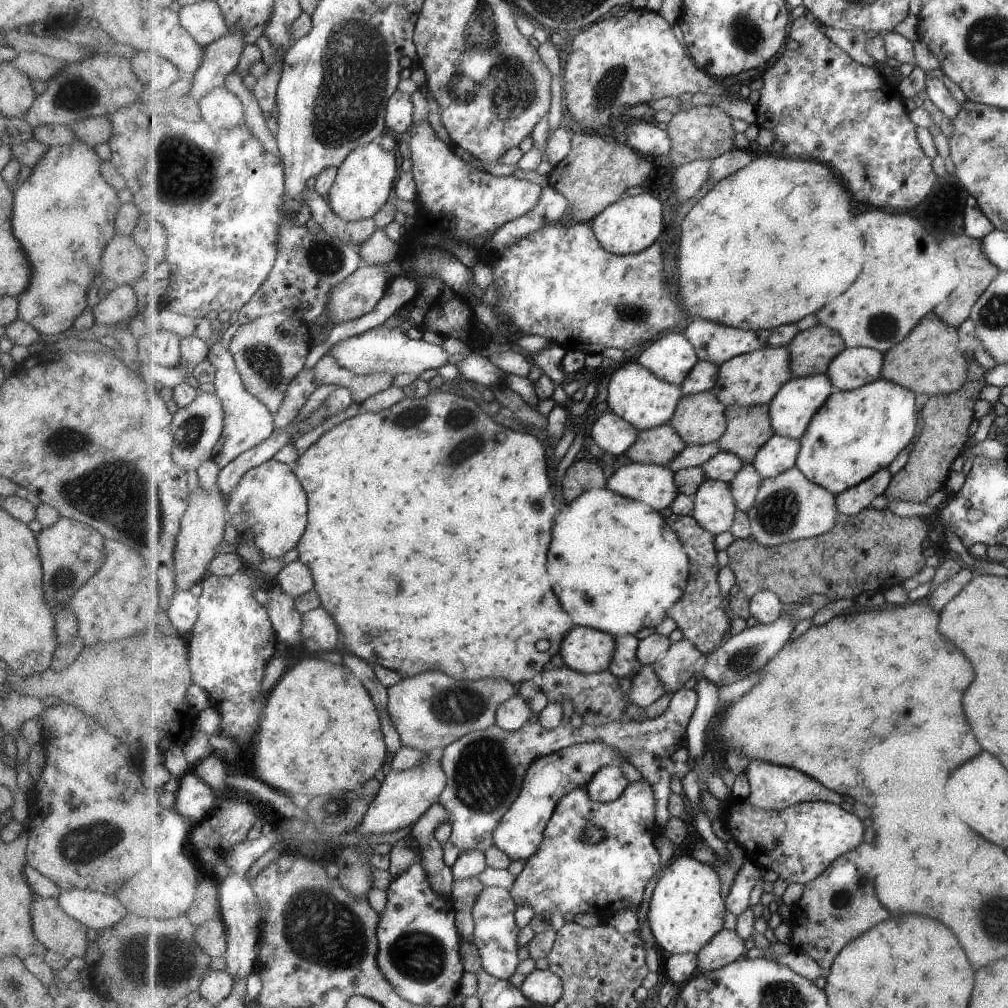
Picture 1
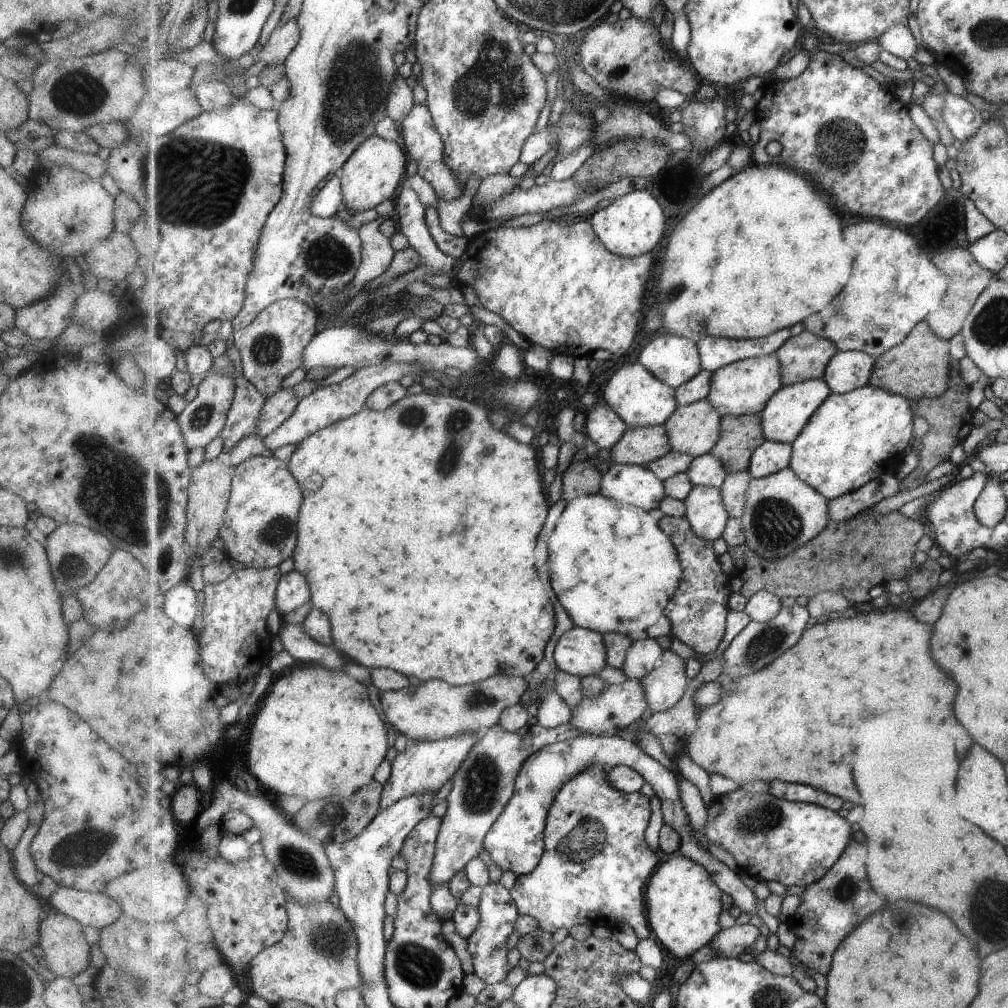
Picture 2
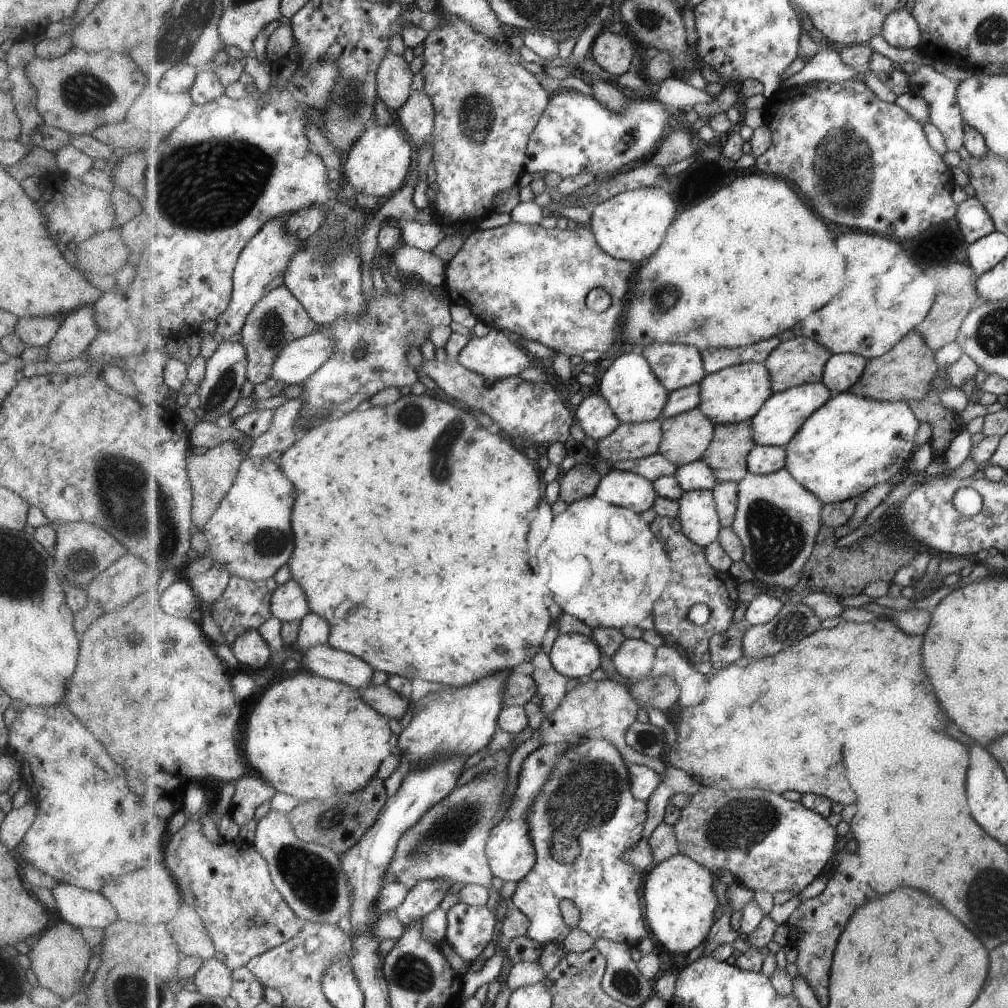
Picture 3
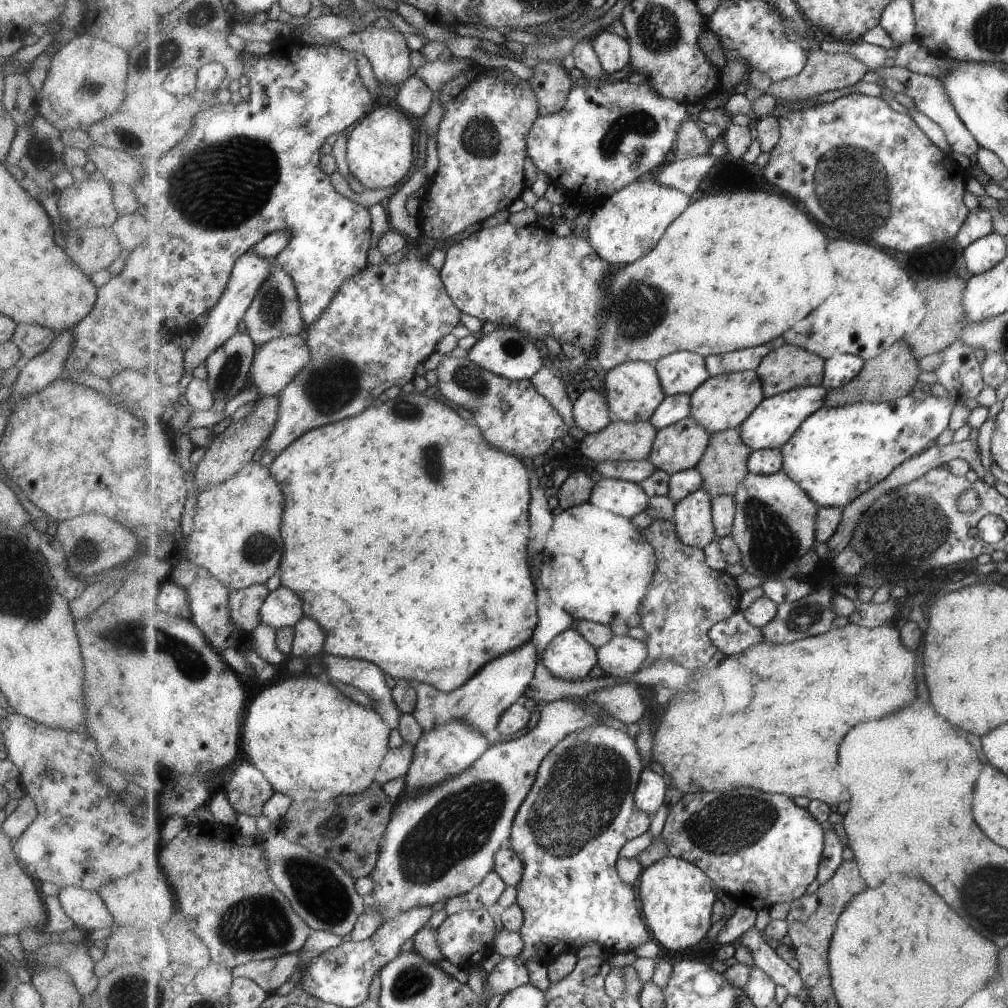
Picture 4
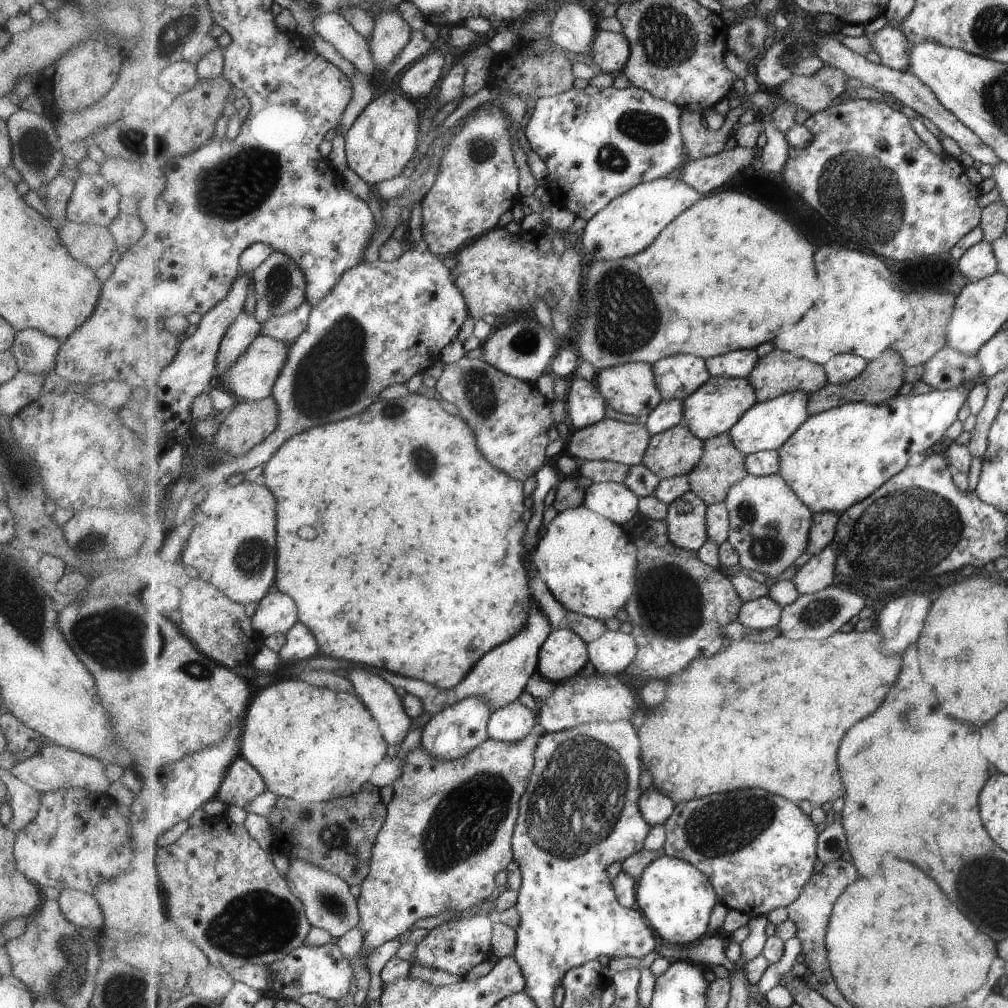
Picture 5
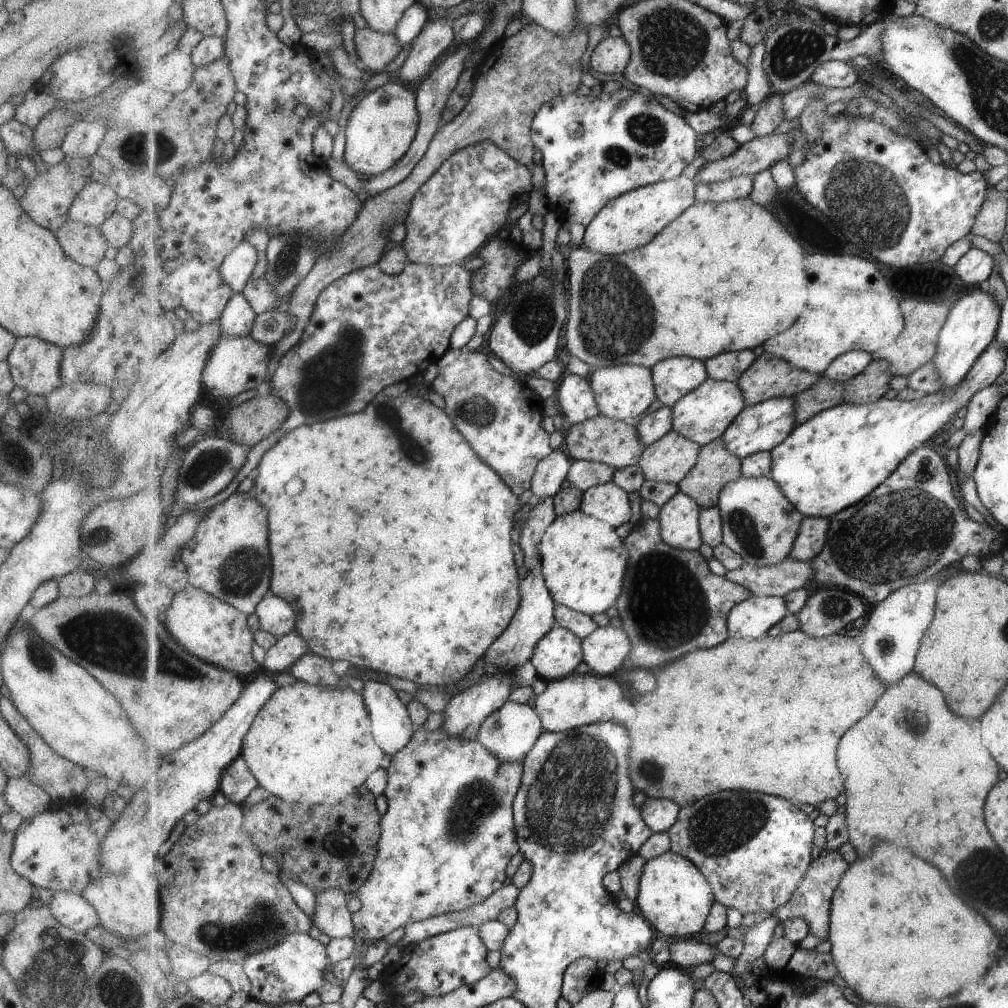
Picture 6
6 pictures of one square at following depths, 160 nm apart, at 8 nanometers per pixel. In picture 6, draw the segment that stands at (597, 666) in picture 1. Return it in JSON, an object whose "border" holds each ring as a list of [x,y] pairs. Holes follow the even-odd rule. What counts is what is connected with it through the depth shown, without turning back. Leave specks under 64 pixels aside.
{"border":[[[561,625],[544,636],[535,648],[531,663],[545,682],[562,679],[584,662],[582,638]]]}

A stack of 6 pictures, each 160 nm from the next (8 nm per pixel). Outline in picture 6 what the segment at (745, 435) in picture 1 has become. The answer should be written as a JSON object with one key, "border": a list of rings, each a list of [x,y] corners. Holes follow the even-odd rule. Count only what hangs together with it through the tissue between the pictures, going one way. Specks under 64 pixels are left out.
{"border":[[[719,437],[702,446],[698,463],[678,485],[702,509],[708,509],[717,507],[723,488],[742,476],[742,459],[729,452]]]}

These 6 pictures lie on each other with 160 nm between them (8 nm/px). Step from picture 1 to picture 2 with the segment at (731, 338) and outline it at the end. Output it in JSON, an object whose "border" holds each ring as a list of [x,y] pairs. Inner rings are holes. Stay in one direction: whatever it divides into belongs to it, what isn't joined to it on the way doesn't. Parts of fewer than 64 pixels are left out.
{"border":[[[789,328],[756,339],[705,337],[698,342],[702,368],[714,373],[721,367],[743,359],[776,353],[791,337]]]}

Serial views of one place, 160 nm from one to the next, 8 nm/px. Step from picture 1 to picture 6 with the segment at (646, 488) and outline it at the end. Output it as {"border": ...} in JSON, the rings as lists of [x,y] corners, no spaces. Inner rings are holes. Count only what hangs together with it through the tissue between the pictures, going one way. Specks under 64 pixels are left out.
{"border":[[[613,480],[586,490],[580,509],[607,521],[616,529],[633,518],[629,493],[619,488]]]}

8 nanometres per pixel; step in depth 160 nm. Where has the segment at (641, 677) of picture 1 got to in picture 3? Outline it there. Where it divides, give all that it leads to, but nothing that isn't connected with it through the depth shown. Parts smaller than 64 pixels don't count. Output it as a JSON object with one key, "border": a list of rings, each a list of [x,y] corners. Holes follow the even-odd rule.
{"border":[[[611,679],[586,680],[568,691],[561,706],[552,715],[544,717],[539,727],[544,738],[542,744],[558,742],[578,744],[587,739],[605,739],[619,747],[629,765],[647,765],[665,778],[669,765],[663,758],[648,757],[625,742],[625,734],[631,728],[631,724],[635,724],[639,708],[641,708],[640,702],[633,696],[630,687],[625,684]]]}

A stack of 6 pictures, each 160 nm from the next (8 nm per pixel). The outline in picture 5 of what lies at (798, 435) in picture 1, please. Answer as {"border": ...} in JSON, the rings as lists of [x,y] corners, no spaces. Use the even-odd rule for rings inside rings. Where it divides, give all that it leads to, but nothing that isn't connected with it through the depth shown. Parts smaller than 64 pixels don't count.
{"border":[[[793,391],[771,400],[757,401],[730,430],[734,445],[747,456],[759,451],[777,451],[810,418],[810,396],[803,391]]]}

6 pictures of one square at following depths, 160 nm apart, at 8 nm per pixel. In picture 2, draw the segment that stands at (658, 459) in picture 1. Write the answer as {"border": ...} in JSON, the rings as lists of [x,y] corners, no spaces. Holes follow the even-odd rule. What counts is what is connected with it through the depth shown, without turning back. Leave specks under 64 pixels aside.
{"border":[[[666,425],[629,427],[623,438],[612,448],[613,464],[643,465],[672,451]]]}

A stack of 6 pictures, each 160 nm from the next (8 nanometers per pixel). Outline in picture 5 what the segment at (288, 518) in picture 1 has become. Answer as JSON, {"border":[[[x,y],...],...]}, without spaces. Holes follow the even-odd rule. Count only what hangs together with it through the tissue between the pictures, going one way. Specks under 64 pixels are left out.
{"border":[[[257,479],[254,481],[243,480],[235,486],[230,486],[227,483],[221,483],[212,486],[210,489],[205,488],[207,494],[206,497],[197,505],[193,520],[195,522],[190,534],[184,538],[180,543],[174,546],[174,554],[176,554],[180,561],[185,565],[189,564],[194,567],[198,572],[201,579],[214,584],[219,590],[227,593],[227,596],[231,597],[238,603],[247,604],[248,602],[257,602],[265,597],[267,594],[267,588],[273,583],[275,584],[275,574],[277,574],[277,497],[274,492],[262,481]]]}

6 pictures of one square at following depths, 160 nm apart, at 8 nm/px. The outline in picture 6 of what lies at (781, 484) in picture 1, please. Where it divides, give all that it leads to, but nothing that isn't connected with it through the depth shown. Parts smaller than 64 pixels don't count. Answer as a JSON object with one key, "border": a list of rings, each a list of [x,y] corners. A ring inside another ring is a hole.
{"border":[[[771,476],[745,477],[731,481],[722,490],[718,507],[723,517],[724,543],[740,554],[747,565],[766,567],[776,565],[789,558],[795,541],[800,533],[803,519],[806,517],[795,508],[795,505],[785,496],[779,483]]]}

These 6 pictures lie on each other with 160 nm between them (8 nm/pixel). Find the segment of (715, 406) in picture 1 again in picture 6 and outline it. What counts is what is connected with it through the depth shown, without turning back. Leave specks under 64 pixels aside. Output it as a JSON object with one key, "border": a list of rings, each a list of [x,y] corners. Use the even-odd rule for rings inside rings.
{"border":[[[675,429],[647,445],[640,460],[649,480],[679,484],[698,463],[702,446]]]}

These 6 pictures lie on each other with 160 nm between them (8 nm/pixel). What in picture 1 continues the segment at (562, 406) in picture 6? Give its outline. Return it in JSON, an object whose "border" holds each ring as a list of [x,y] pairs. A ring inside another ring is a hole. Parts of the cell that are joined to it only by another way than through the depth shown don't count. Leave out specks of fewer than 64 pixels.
{"border":[[[613,411],[605,413],[592,426],[591,439],[609,458],[625,455],[637,442],[640,431]]]}

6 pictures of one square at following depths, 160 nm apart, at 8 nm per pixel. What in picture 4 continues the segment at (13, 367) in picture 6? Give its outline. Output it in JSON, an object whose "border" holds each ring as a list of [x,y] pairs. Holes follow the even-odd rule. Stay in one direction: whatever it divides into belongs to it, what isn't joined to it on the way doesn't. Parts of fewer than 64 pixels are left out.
{"border":[[[16,323],[10,341],[19,349],[23,360],[42,353],[54,341],[56,333],[38,324]]]}

